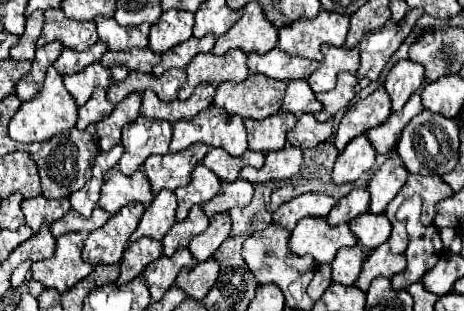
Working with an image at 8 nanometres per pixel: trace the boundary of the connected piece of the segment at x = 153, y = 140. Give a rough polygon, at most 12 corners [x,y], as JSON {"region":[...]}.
{"region":[[139,116],[123,128],[119,170],[133,174],[151,154],[167,154],[171,124]]}

